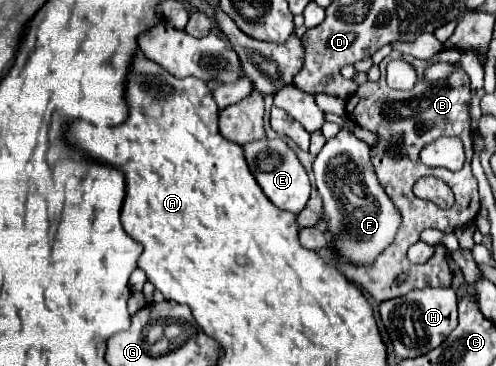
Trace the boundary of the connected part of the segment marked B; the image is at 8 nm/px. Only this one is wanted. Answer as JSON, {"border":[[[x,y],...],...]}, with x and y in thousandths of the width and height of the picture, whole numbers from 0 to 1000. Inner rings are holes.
{"border":[[[903,137],[903,142],[883,148],[871,164],[843,164],[835,153],[790,142],[786,153],[778,153],[766,169],[766,197],[770,197],[770,213],[762,224],[738,224],[738,230],[722,235],[718,257],[710,268],[702,268],[698,317],[706,328],[714,328],[722,344],[762,366],[762,383],[746,415],[746,437],[750,437],[750,454],[758,464],[766,508],[778,519],[778,530],[794,552],[798,574],[810,585],[810,612],[798,634],[794,661],[778,683],[770,683],[746,727],[714,727],[714,721],[706,721],[706,710],[694,716],[694,705],[685,710],[685,699],[677,705],[673,694],[665,694],[665,710],[706,770],[718,770],[730,787],[738,787],[758,825],[778,825],[778,820],[815,809],[827,792],[847,792],[859,781],[887,781],[887,787],[907,781],[911,754],[907,754],[907,732],[903,732],[903,710],[899,710],[903,705],[899,678],[891,667],[875,672],[875,699],[859,721],[827,721],[827,710],[819,705],[819,683],[823,683],[823,672],[831,672],[835,661],[847,656],[847,639],[855,623],[879,623],[887,634],[915,634],[919,623],[948,612],[968,579],[968,546],[964,546],[964,503],[960,503],[960,486],[948,464],[952,372],[948,372],[948,317],[944,317],[944,290],[940,290],[940,279],[948,273],[948,213],[927,186],[927,148]],[[794,158],[827,169],[847,208],[843,230],[827,251],[790,246],[778,235],[778,175]],[[879,169],[915,175],[915,197],[903,213],[895,213],[891,224],[887,219],[859,224],[855,197],[859,197],[859,186],[867,186]],[[887,372],[923,372],[935,388],[940,443],[935,443],[935,459],[927,470],[851,459],[851,443],[847,443],[851,399],[887,377]],[[851,481],[879,481],[911,514],[919,552],[907,574],[891,574],[879,557],[835,536],[831,508]],[[815,743],[823,749],[823,770],[810,781],[798,781],[794,760],[802,749],[815,749]]]}

